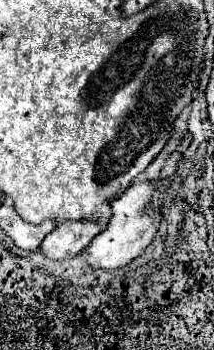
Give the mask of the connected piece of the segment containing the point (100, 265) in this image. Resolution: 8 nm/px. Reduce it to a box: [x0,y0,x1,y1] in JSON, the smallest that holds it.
[85,179,161,271]

